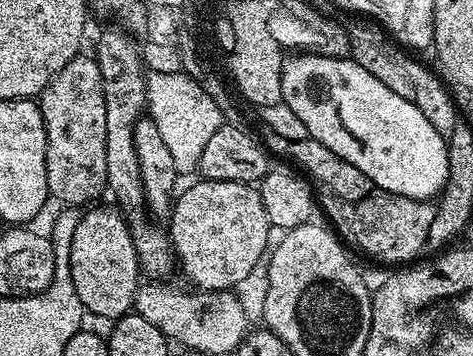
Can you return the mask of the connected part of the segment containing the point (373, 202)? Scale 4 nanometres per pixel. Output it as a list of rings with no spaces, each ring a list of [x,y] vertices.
[[[373,192],[354,206],[333,208],[325,202],[323,214],[329,217],[328,225],[337,237],[350,247],[358,246],[367,257],[377,262],[390,262],[393,268],[401,268],[416,263],[422,257],[420,254],[425,250],[431,220],[435,220],[435,206],[432,201],[413,202],[398,194]]]

